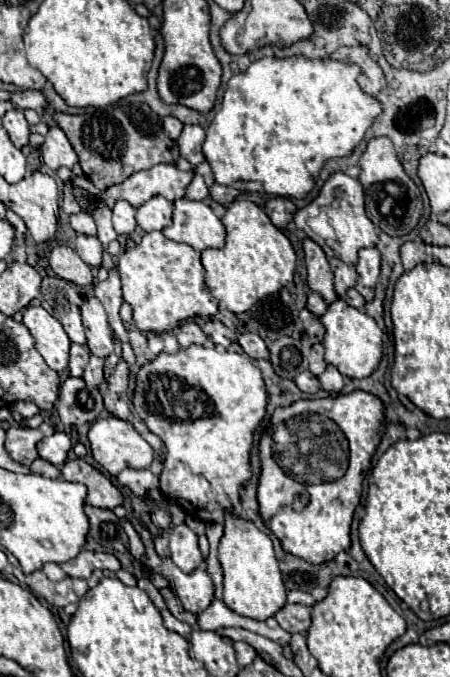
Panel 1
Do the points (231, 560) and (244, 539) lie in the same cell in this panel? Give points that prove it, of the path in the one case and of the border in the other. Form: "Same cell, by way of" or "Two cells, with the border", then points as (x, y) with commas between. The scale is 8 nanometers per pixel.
Same cell, by way of (236, 558)

